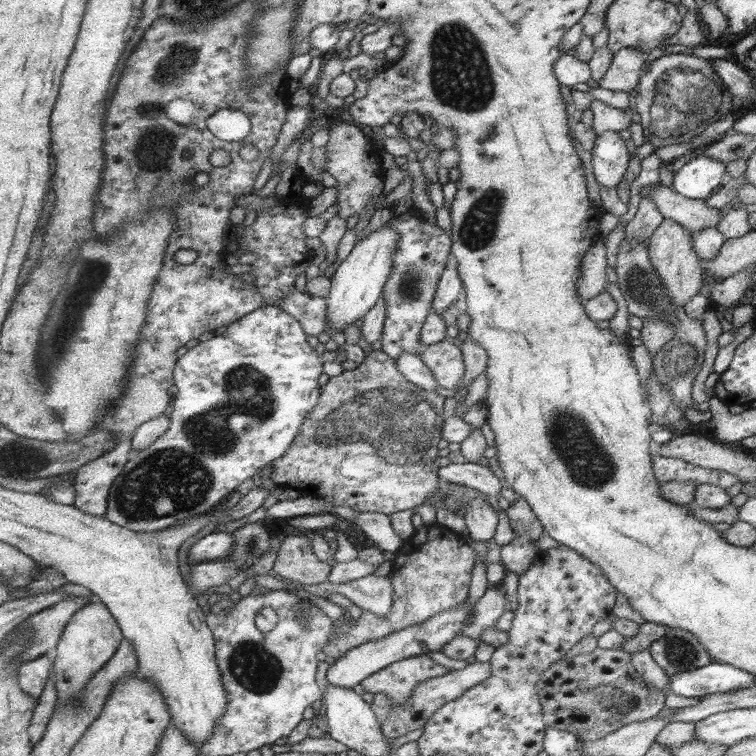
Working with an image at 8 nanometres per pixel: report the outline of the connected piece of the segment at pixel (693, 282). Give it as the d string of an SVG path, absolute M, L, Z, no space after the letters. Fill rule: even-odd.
M665 218L648 239L647 249L648 259L654 265L654 271L661 278L661 283L673 304L684 304L702 290L703 283L707 280L706 264L695 252L694 239L690 230L675 220Z

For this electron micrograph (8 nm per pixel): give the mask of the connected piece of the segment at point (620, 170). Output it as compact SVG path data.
M608 131L598 135L591 154L592 170L599 185L601 184L604 188L614 188L624 180L624 172L628 170L630 155L628 155L626 142L618 135L618 132Z

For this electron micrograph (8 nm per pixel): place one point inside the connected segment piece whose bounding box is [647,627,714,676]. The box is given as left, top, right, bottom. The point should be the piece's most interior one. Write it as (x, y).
(678, 650)

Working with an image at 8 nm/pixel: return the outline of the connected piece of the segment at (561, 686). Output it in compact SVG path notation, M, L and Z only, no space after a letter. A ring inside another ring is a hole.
M596 647L588 654L578 654L570 658L567 654L556 661L541 675L538 682L540 701L543 705L548 727L579 736L583 741L602 740L606 735L618 731L624 725L652 719L666 708L664 701L668 689L651 689L643 679L643 674L632 664L631 653L622 649Z

